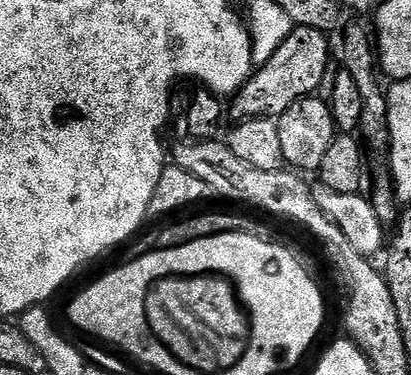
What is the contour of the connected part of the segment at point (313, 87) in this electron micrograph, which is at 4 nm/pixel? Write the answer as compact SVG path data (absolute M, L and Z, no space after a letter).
M293 28L289 37L285 37L281 49L273 53L273 58L265 61L263 67L249 76L247 84L240 91L235 92L229 103L230 118L232 115L232 120L242 121L278 117L285 113L285 109L289 109L289 105L314 96L321 85L321 79L333 63L327 39L328 36L317 29Z

